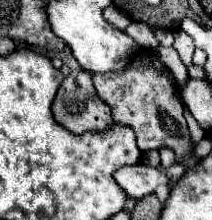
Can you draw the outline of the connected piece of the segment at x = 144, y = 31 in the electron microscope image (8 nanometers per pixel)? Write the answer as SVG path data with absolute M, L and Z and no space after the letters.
M130 22L124 32L126 32L128 36L132 36L142 48L148 48L148 50L156 50L156 48L158 48L158 42L156 42L156 38L152 36L150 26L144 24L144 22Z

